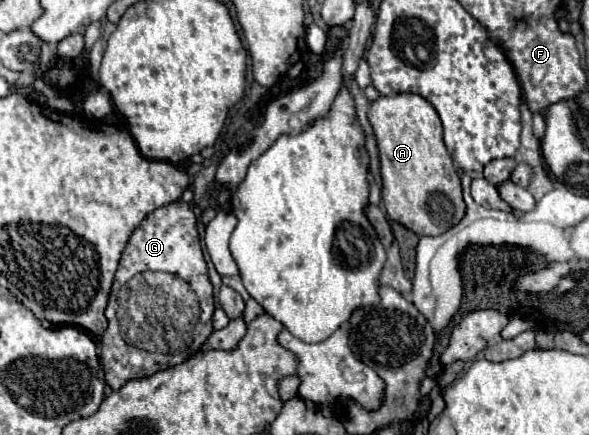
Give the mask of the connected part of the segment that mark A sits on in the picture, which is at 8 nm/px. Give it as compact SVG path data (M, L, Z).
M392 94L392 96L380 96L370 104L368 120L374 128L378 150L380 150L380 172L382 172L382 202L388 212L388 216L414 234L420 236L438 236L456 226L464 214L466 204L462 198L462 186L460 176L454 168L454 162L444 146L442 140L442 122L434 110L434 106L418 96L418 94Z

